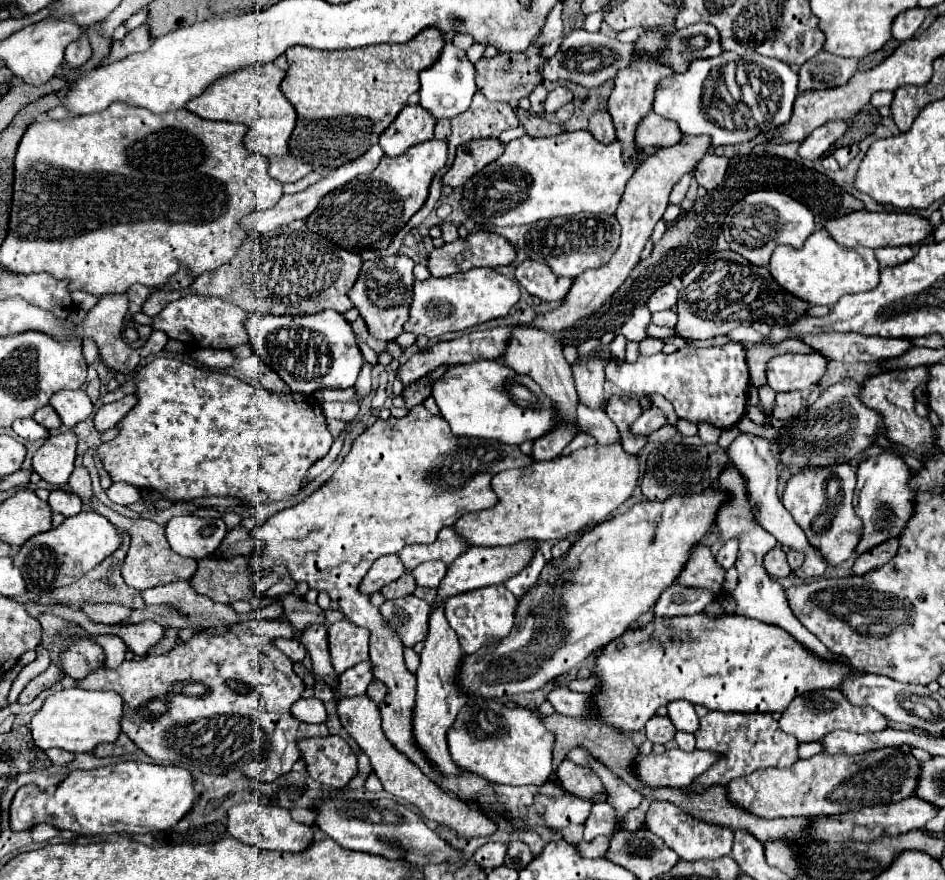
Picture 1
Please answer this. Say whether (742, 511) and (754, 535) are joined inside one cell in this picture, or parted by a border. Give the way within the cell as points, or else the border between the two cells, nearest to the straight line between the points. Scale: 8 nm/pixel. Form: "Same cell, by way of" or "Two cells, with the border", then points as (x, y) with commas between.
Same cell, by way of (747, 523)

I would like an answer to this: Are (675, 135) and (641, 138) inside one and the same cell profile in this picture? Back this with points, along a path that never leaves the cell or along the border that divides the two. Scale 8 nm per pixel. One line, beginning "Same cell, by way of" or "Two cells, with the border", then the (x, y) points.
Same cell, by way of (658, 138)

